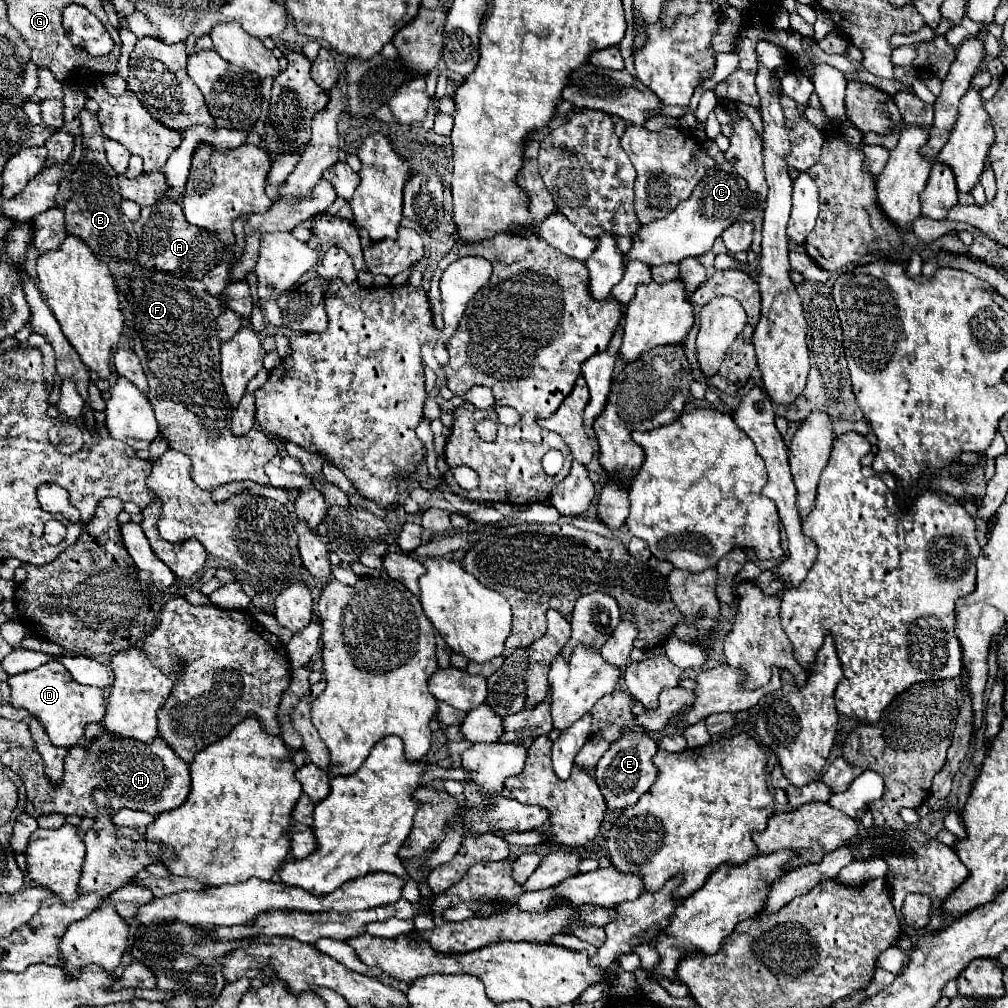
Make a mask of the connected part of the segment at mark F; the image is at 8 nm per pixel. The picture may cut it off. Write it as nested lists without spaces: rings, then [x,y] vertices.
[[[144,274],[142,278],[134,278],[130,282],[132,302],[136,302],[134,310],[134,346],[132,350],[138,354],[144,374],[150,384],[148,400],[156,412],[156,422],[160,436],[168,442],[170,448],[184,452],[192,462],[192,480],[202,490],[216,490],[222,484],[234,480],[250,480],[260,486],[268,484],[268,476],[264,472],[264,464],[278,454],[278,446],[272,438],[268,438],[260,430],[250,430],[246,436],[236,438],[230,430],[230,412],[232,406],[228,396],[224,394],[224,386],[220,380],[220,342],[216,342],[216,316],[222,312],[216,296],[204,294],[204,284],[200,280],[176,278],[172,274]]]

